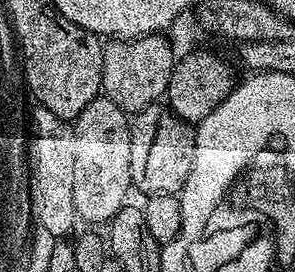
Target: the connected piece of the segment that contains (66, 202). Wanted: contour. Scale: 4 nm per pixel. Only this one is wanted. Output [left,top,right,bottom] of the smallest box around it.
[28,106,78,238]

